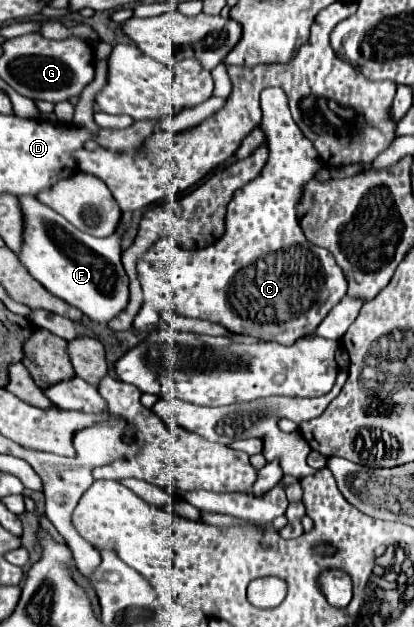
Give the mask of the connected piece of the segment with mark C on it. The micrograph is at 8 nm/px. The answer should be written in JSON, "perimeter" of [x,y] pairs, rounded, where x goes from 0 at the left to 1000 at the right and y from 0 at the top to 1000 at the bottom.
{"perimeter":[[[635,142],[630,174],[630,206],[650,222],[650,254],[635,273],[606,292],[568,305],[548,330],[543,375],[519,391],[495,394],[490,400],[447,400],[418,381],[389,381],[355,400],[355,407],[336,413],[331,435],[345,467],[365,477],[384,499],[413,493],[437,506],[471,506],[529,515],[558,531],[606,531],[611,537],[635,544],[708,550],[717,541],[761,528],[761,522],[790,506],[790,499],[833,474],[838,445],[790,397],[751,388],[746,400],[746,384],[732,375],[713,343],[727,298],[761,279],[771,266],[780,266],[775,254],[766,254],[746,222],[713,199],[684,142]]]}

